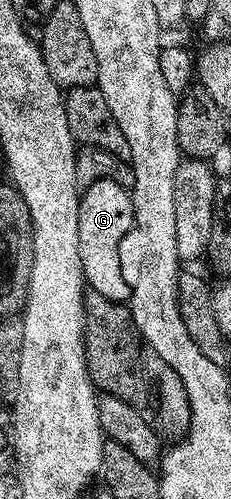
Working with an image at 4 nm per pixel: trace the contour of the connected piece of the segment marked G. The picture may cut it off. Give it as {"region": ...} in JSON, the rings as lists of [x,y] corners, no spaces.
{"region":[[[93,181],[93,185],[82,188],[77,221],[79,256],[83,266],[83,278],[92,292],[101,294],[109,301],[126,304],[131,297],[129,285],[121,274],[121,241],[135,223],[133,201],[128,188],[117,185],[117,181]]]}

